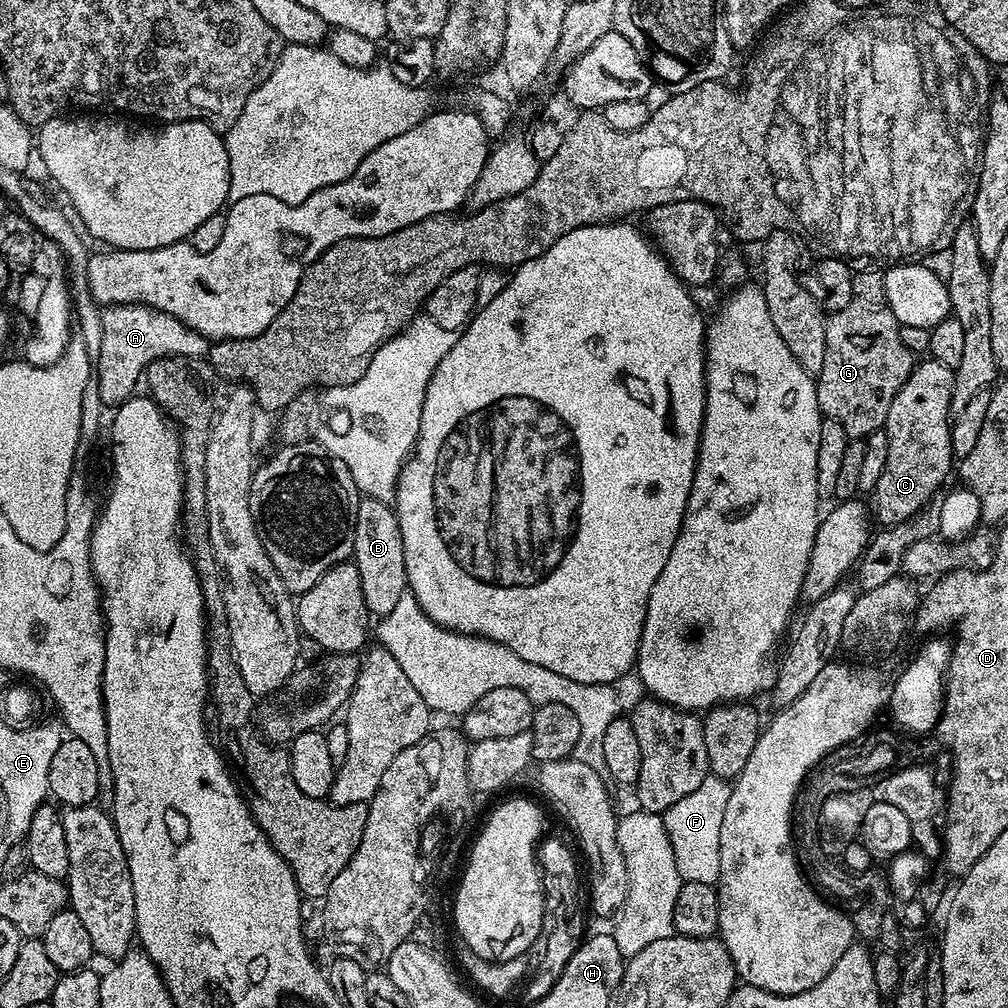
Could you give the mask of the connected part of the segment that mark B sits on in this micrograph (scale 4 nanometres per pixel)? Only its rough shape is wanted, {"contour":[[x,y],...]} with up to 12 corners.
{"contour":[[363,497],[353,563],[369,613],[407,593],[395,509]]}

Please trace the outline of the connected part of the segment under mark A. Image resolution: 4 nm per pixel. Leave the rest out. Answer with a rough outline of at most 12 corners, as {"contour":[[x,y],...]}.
{"contour":[[146,304],[103,309],[101,405],[132,399],[163,356],[210,341]]}

